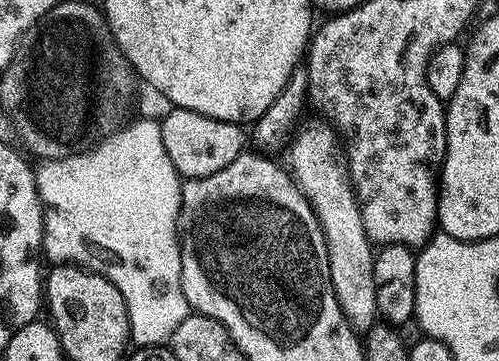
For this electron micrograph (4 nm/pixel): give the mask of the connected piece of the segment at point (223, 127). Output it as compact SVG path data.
M171 108L168 111L168 114L164 118L161 118L159 122L161 140L165 144L165 152L169 156L169 160L173 160L173 168L184 179L213 176L213 172L221 172L221 168L233 164L233 160L237 160L237 156L244 153L243 138L245 142L245 130L240 123L217 120L216 118L205 116L201 112L193 112L192 110Z

